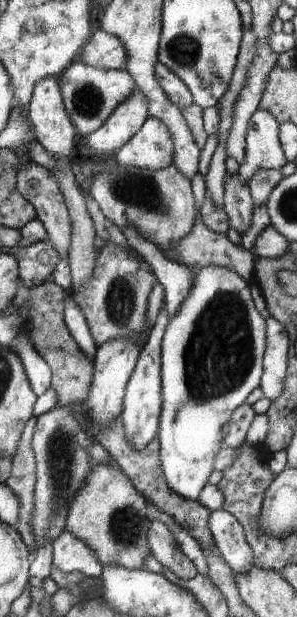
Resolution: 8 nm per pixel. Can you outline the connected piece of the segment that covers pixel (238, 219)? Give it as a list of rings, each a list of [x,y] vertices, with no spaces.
[[[227,172],[224,197],[223,208],[229,216],[230,227],[240,235],[245,234],[245,230],[249,230],[251,226],[251,216],[253,216],[253,198],[250,189],[239,176]]]

